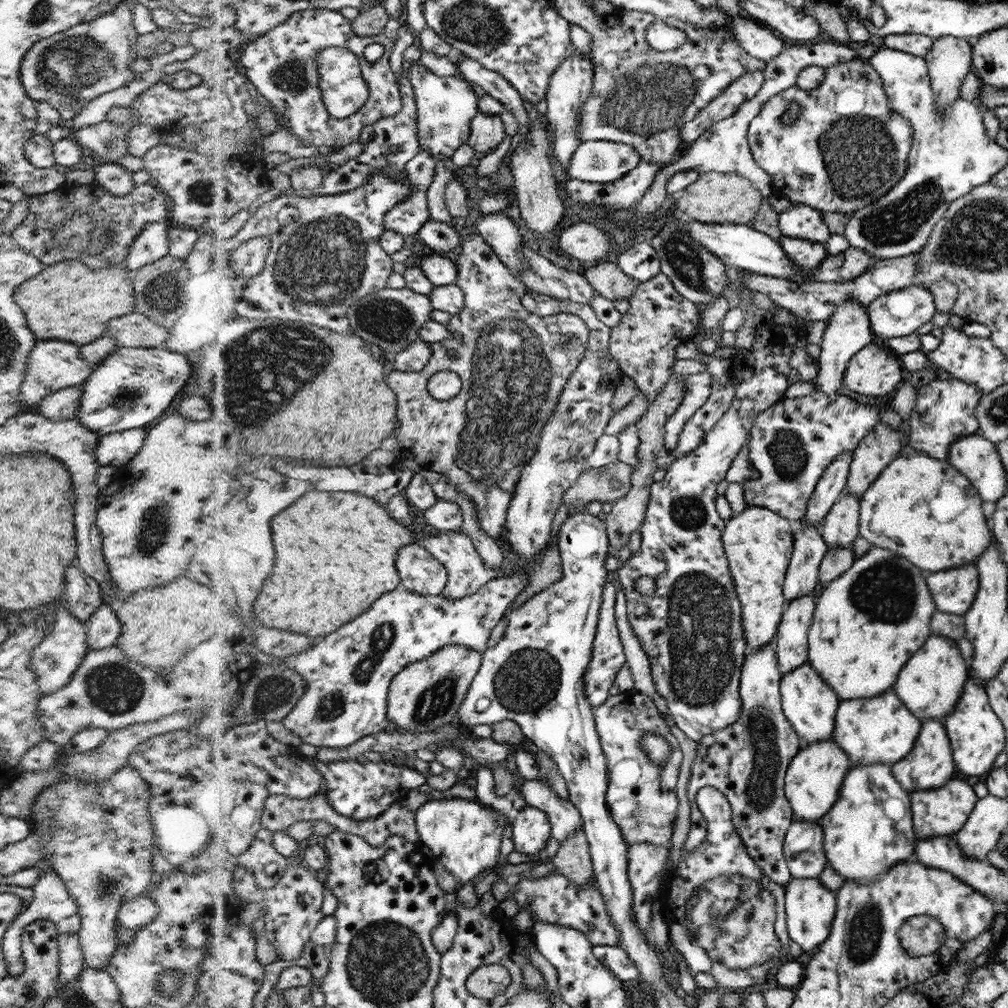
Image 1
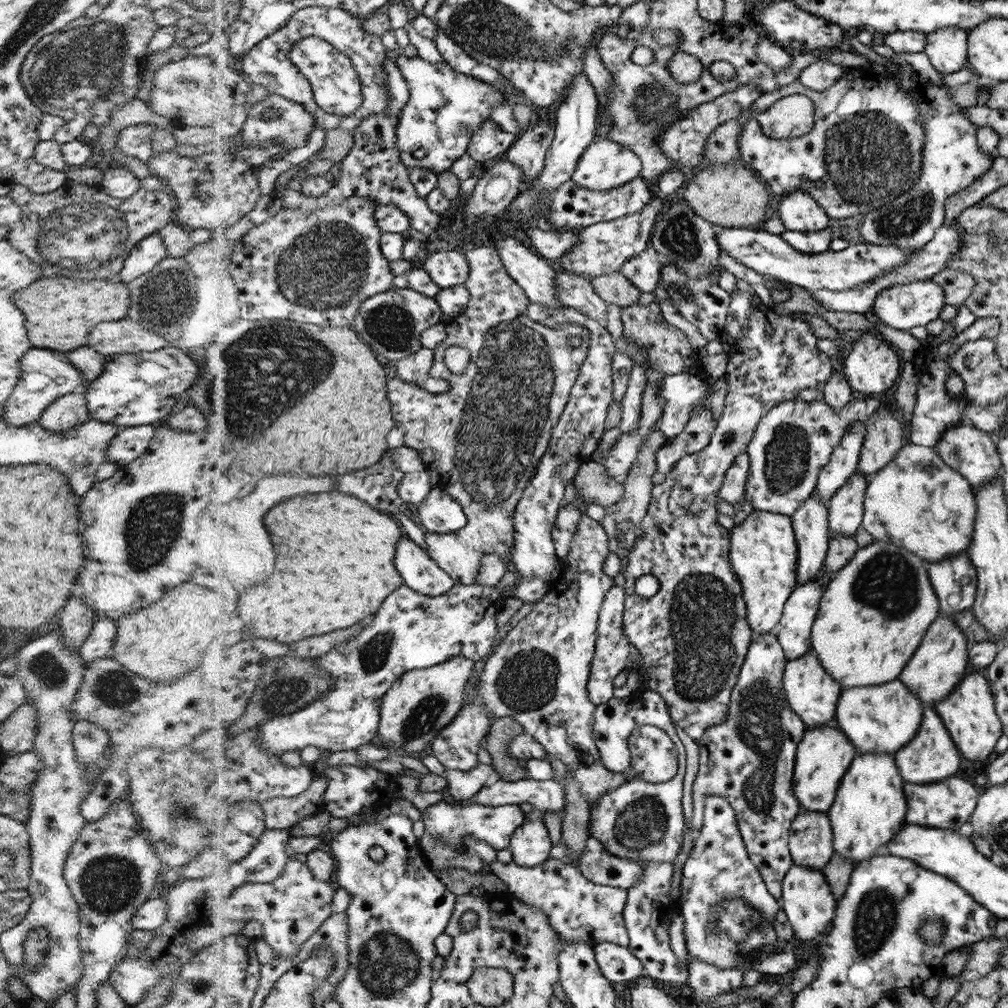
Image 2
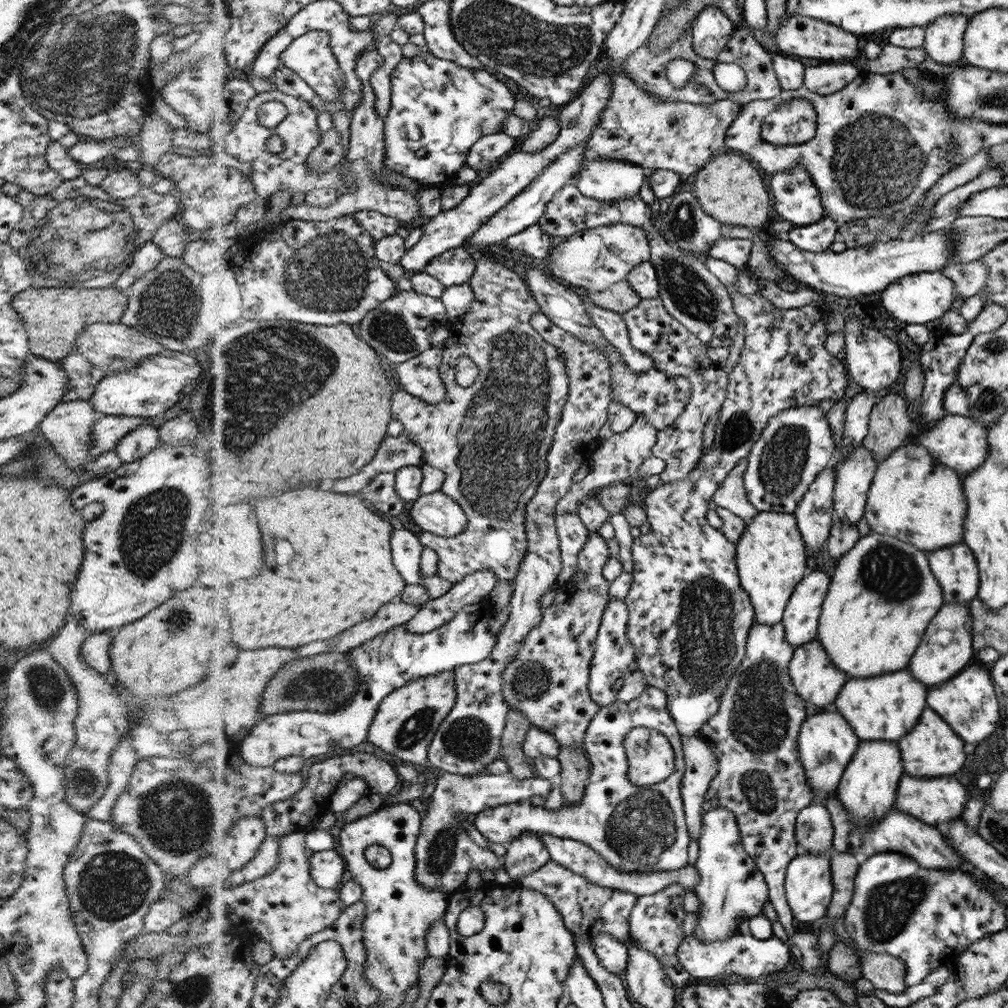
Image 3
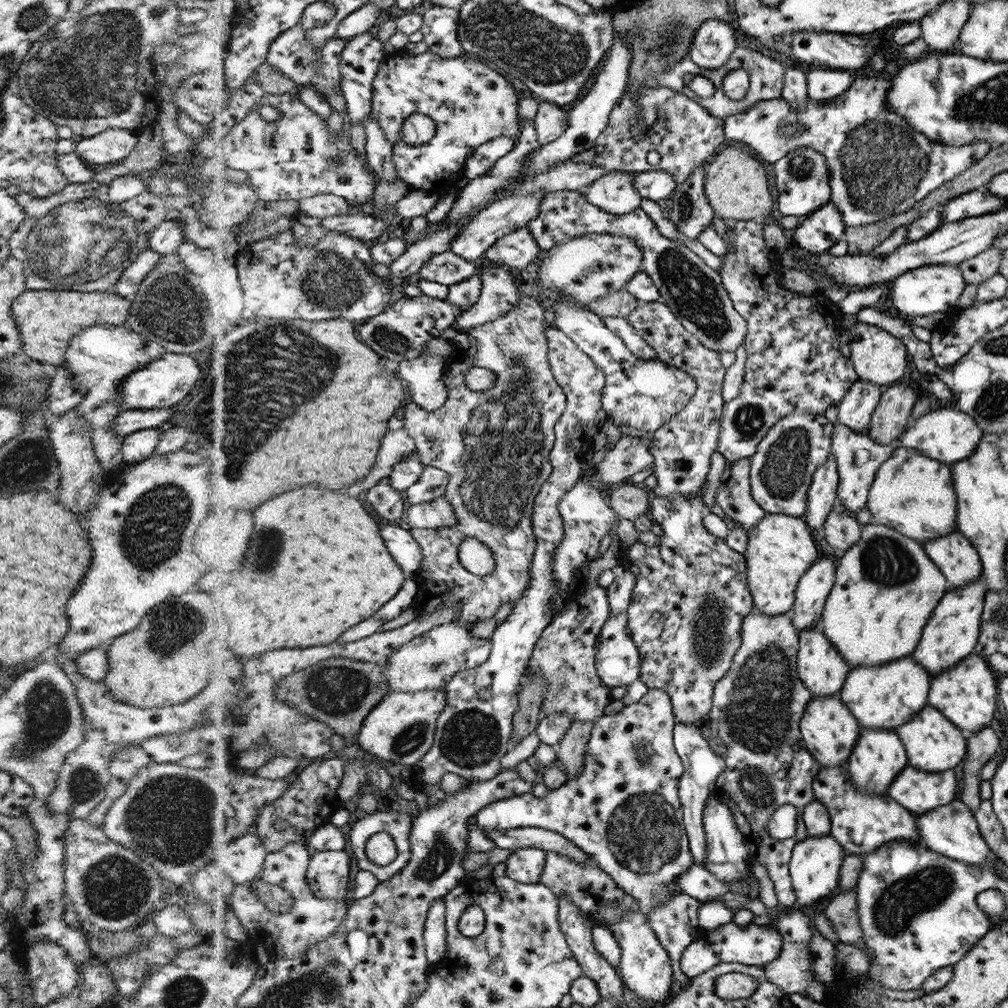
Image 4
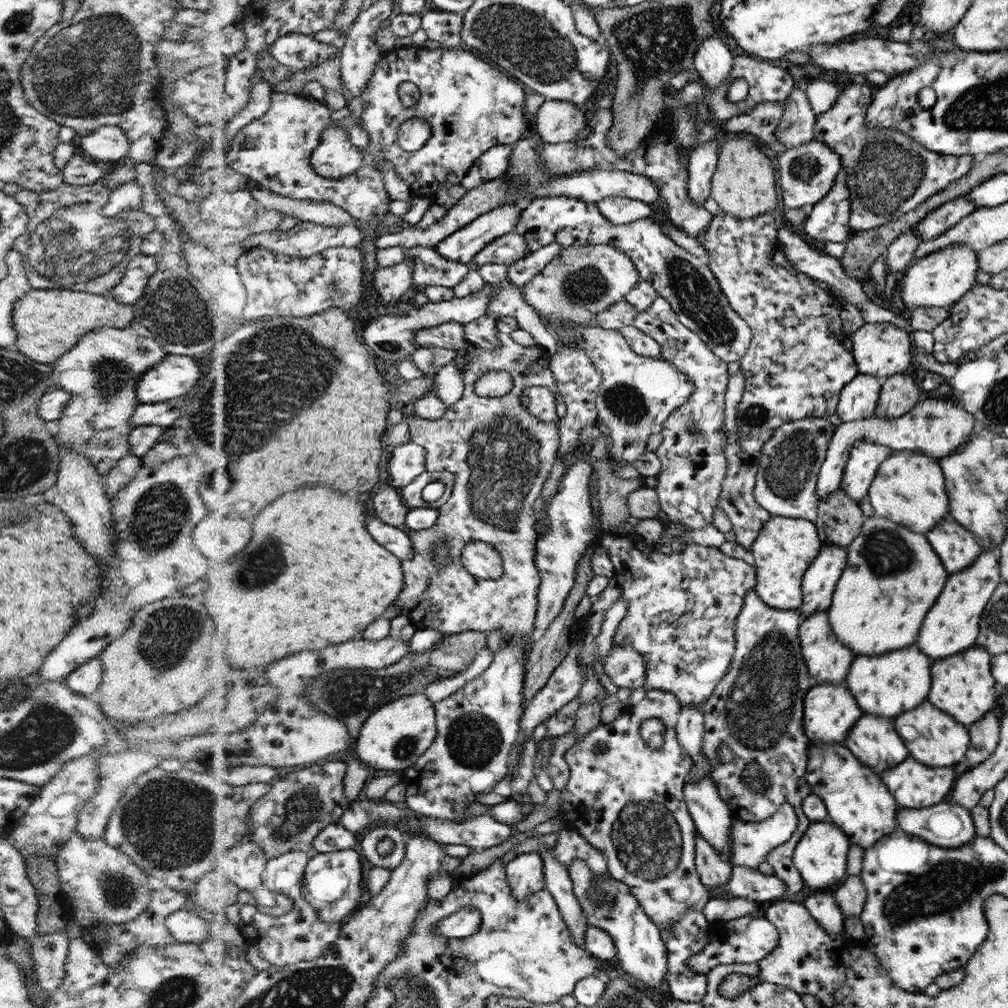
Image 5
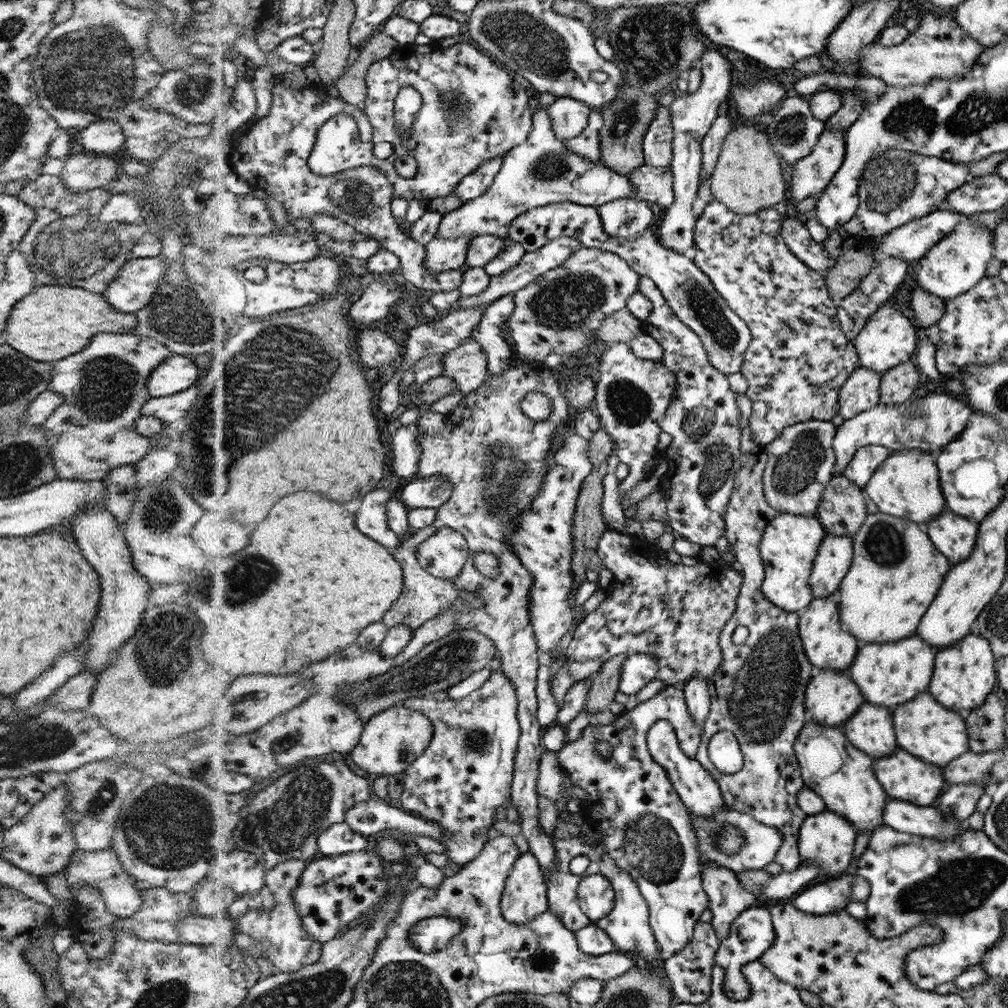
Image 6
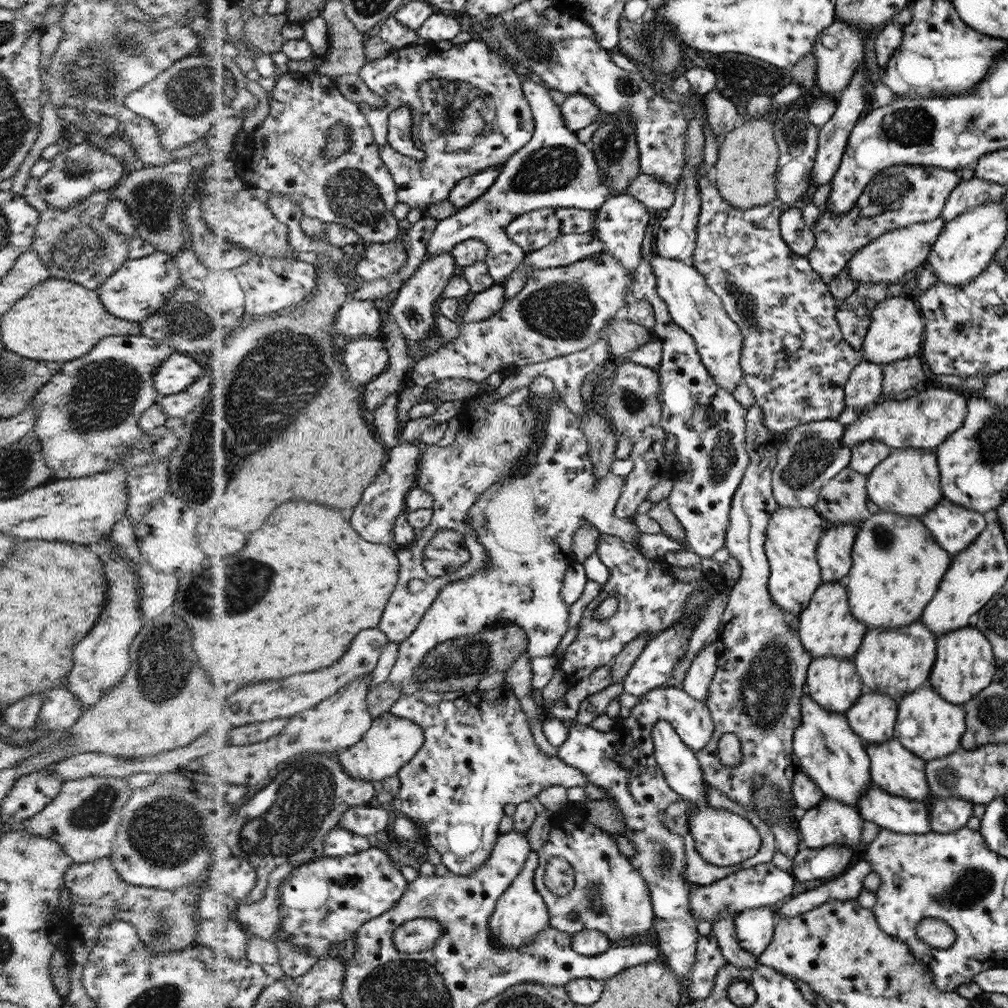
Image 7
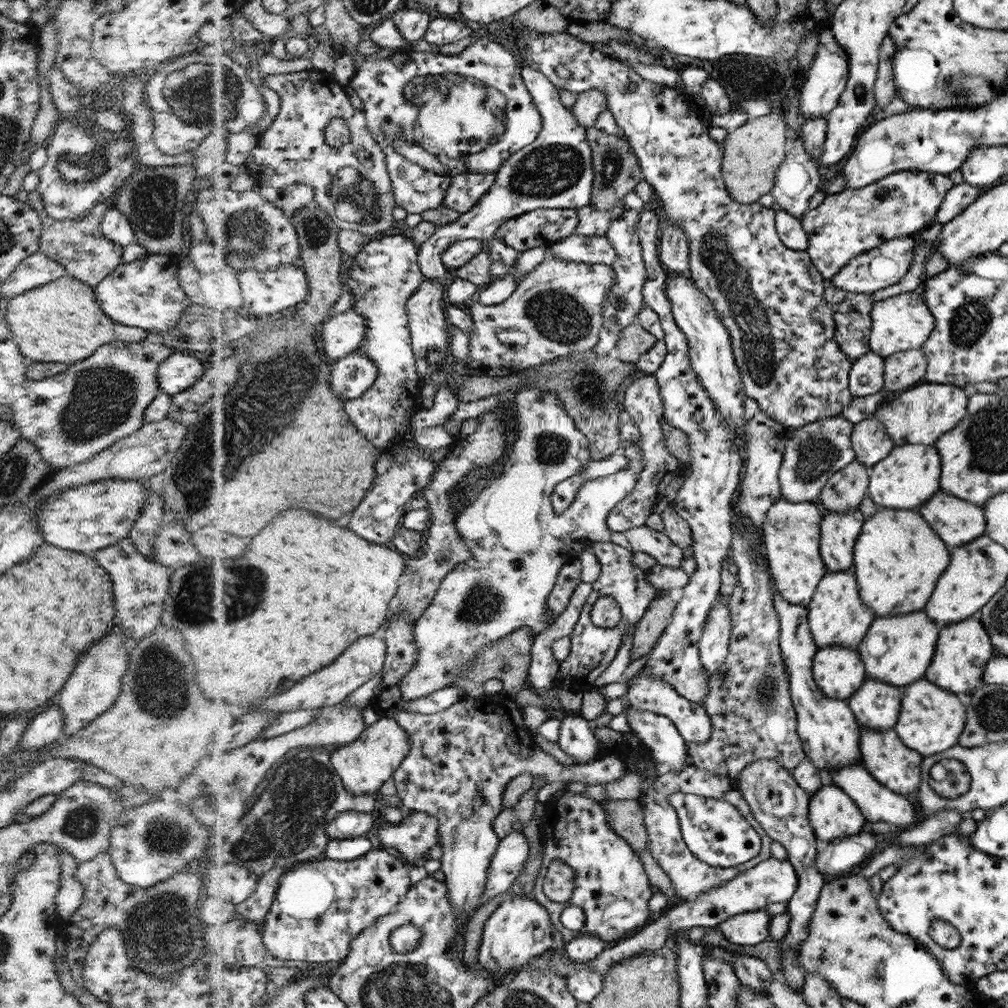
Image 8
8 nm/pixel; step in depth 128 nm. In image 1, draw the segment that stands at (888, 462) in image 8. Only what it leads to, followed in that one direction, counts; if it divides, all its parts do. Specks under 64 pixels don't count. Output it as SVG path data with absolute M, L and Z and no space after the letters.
M909 446L902 451L902 456L881 473L881 477L870 486L869 491L862 496L860 501L860 535L866 538L872 547L889 548L908 559L910 564L918 564L917 568L928 570L928 572L946 572L954 568L968 566L968 564L976 565L977 560L985 554L992 543L992 531L989 524L988 506L982 501L981 494L977 492L977 487L969 480L965 474L954 465L950 465L947 460L938 460L936 457L926 456L912 450Z

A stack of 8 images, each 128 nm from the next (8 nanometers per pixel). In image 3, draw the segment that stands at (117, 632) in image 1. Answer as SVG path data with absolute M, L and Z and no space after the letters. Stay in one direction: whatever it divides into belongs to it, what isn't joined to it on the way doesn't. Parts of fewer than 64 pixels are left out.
M108 631L94 632L88 635L82 643L81 653L84 661L103 675L111 670L109 648L113 637Z

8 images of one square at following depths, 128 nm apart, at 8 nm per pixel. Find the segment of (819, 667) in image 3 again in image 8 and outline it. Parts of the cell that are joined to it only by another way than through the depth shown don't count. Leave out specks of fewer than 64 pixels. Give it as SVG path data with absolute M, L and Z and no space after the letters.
M851 570L828 571L825 578L818 583L809 608L809 630L819 648L840 645L844 648L857 650L864 640L868 626L872 626L876 618L874 611L870 610L861 599L857 578Z

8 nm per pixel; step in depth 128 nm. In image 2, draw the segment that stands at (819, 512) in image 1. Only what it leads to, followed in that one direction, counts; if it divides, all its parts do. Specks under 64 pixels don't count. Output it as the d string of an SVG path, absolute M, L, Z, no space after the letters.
M854 423L833 453L832 460L822 468L817 479L816 494L824 504L828 505L839 489L857 473L866 432L868 429L864 423Z

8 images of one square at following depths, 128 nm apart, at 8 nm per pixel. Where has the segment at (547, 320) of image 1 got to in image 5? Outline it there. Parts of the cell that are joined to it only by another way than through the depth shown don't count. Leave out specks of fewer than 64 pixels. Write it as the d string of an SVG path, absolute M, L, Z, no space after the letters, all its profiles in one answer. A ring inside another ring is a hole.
M502 317L500 322L497 323L497 337L501 342L501 346L499 348L477 348L474 346L473 353L475 357L471 362L467 364L467 368L462 370L463 374L463 395L462 400L458 404L453 404L449 407L446 416L442 418L442 420L426 420L421 416L416 415L409 417L410 420L410 430L413 437L413 442L420 446L424 446L427 451L427 468L428 471L447 471L453 473L456 478L455 482L455 490L453 493L453 498L447 503L444 504L439 510L442 515L440 515L438 524L424 531L420 530L408 530L409 536L414 541L415 546L415 557L412 560L403 561L403 565L405 568L406 574L406 584L407 587L405 591L399 596L397 600L397 606L399 607L398 616L406 615L412 618L416 624L422 629L428 628L437 628L445 634L453 635L453 634L462 634L462 632L466 632L466 630L477 630L478 632L485 632L488 634L492 632L492 630L500 630L504 636L507 638L513 638L513 640L519 640L519 638L523 638L525 642L527 642L527 651L526 660L533 649L535 641L532 639L532 631L536 626L536 612L538 607L539 600L537 599L537 595L539 592L539 588L541 585L541 576L540 570L537 568L536 562L536 554L537 554L537 540L538 540L538 520L536 517L536 503L541 497L541 493L544 491L545 484L544 480L548 479L550 475L550 470L552 470L552 466L557 461L557 452L558 452L558 444L561 444L561 434L560 429L558 428L558 422L545 422L540 421L534 415L528 413L528 411L520 405L520 395L524 392L525 388L528 386L546 386L549 388L550 392L554 394L556 402L557 402L557 415L558 418L564 418L567 413L567 406L565 405L564 399L562 398L561 392L558 392L559 388L556 388L556 377L553 375L553 371L549 368L549 356L548 351L543 346L540 346L535 342L532 346L525 346L522 344L518 344L517 341L512 336L514 331L517 331L520 328L520 324L515 318ZM491 370L502 370L504 372L508 372L513 380L513 387L508 394L505 394L502 397L488 397L484 398L478 396L475 393L474 383L478 378L480 378L485 372L490 372ZM446 541L453 548L453 558L451 560L447 560L447 562L437 562L435 560L435 552L437 551L437 545ZM469 542L487 542L491 544L503 558L503 576L498 578L498 580L483 580L482 578L476 578L476 576L470 575L462 566L462 549L465 544Z

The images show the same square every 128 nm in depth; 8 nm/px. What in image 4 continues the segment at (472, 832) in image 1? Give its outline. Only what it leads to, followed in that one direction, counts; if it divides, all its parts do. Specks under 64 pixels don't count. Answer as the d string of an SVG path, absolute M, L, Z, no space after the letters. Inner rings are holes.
M654 688L648 689L647 693L636 703L625 705L620 712L608 716L603 715L600 719L593 723L593 732L590 735L590 740L585 755L585 764L582 767L581 775L572 777L569 781L566 781L563 785L560 785L554 790L549 789L544 798L536 798L531 792L524 793L518 796L513 796L507 799L502 799L484 806L477 812L477 819L475 822L478 826L484 829L500 829L510 830L511 828L545 828L546 830L556 831L558 834L564 836L568 840L572 841L578 848L581 848L588 856L597 862L597 865L609 874L614 882L628 895L635 898L638 904L642 908L642 911L647 911L656 907L657 904L665 902L671 898L671 896L679 893L678 888L675 887L675 880L688 872L692 868L692 856L688 850L688 840L686 840L687 832L685 829L685 823L683 820L682 805L680 801L680 793L678 792L678 785L681 780L681 776L685 774L684 761L677 753L676 745L673 743L673 728L676 726L676 720L672 712L672 703L670 695L662 689ZM641 748L647 748L643 755L639 753ZM678 860L678 868L664 868L668 862L674 862Z

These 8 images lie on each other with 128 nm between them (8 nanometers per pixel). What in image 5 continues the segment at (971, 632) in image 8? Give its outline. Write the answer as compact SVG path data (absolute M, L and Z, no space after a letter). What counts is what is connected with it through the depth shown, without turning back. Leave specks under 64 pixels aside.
M975 644L960 654L937 660L933 666L933 687L930 688L929 701L933 705L937 705L937 708L943 712L949 713L950 716L958 716L958 720L962 720L962 724L971 725L984 718L994 704L995 677L990 674L990 658L994 657L989 653L989 649Z

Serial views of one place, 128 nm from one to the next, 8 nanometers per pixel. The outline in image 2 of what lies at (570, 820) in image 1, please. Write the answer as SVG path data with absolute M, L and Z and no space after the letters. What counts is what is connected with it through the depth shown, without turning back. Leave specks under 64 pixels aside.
M492 778L470 800L486 805L533 804L542 812L554 811L562 816L565 813L563 786L554 779L534 780L524 778L519 781L505 781Z

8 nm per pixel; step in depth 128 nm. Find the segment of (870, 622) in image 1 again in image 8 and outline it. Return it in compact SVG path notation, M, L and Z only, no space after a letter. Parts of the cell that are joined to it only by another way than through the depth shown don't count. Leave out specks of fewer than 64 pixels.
M877 507L876 514L864 520L863 531L853 550L854 564L851 571L857 578L862 602L874 611L876 618L888 615L908 615L910 612L922 611L933 593L936 580L950 564L950 552L918 511Z

